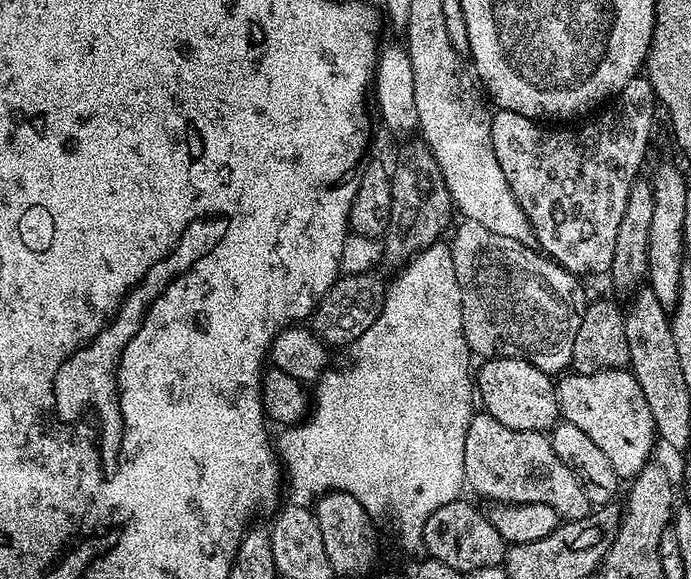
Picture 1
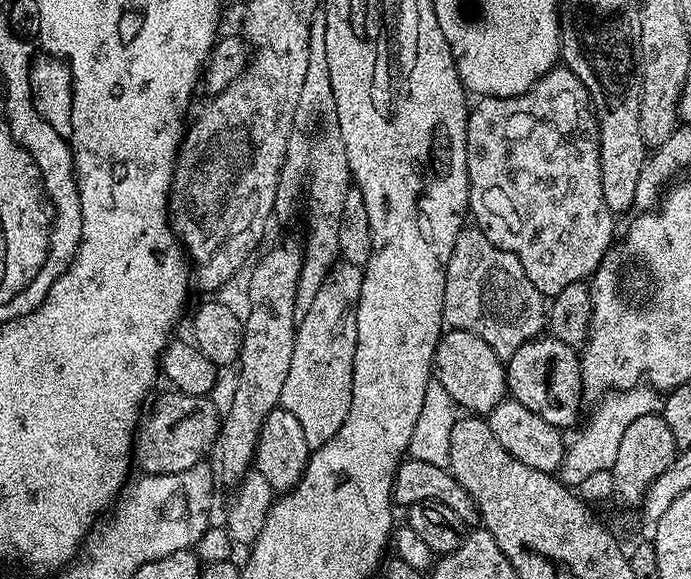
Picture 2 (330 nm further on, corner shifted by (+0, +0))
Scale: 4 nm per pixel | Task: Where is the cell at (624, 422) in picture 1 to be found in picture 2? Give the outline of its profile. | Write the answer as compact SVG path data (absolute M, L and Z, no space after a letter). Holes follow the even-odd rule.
M541 334L536 339L518 346L514 354L506 361L508 374L508 391L511 399L522 402L526 410L534 410L550 426L561 430L568 430L568 427L580 416L580 400L582 401L582 385L580 382L580 358L577 349L573 345L557 340L551 334Z

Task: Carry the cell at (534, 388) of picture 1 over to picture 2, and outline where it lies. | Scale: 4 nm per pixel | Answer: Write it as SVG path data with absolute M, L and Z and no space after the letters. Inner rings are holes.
M448 330L441 335L436 347L434 376L446 388L458 409L468 414L490 413L509 395L505 361L500 360L482 338L469 332Z

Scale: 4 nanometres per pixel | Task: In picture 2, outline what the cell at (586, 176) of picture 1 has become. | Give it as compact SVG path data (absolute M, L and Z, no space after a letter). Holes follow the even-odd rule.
M563 66L552 68L521 96L511 96L510 98L486 96L477 99L471 105L468 114L466 170L468 171L468 206L471 219L476 219L473 221L483 228L486 238L490 238L490 242L494 242L494 246L514 254L518 258L518 262L522 262L522 270L526 270L526 278L530 278L530 282L534 282L534 286L544 297L551 298L562 290L566 290L566 286L587 281L602 262L604 255L608 253L608 249L613 247L612 220L614 220L614 214L606 206L606 198L602 198L600 131L596 125L596 114L592 110L592 99L588 96L586 86L582 86L582 82L571 68Z

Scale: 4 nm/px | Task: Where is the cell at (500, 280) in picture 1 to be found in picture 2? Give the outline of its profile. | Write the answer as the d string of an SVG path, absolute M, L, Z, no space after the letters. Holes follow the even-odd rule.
M465 226L458 234L458 242L454 242L454 254L450 254L450 262L446 270L446 290L444 291L444 322L449 329L458 332L469 332L478 338L482 338L482 342L486 342L486 346L490 346L490 350L494 350L494 354L498 354L498 358L502 361L508 361L514 354L514 350L518 350L518 346L522 346L526 342L536 339L546 328L546 297L544 297L534 286L534 282L530 282L530 278L526 278L526 270L522 270L522 262L518 262L518 258L514 254L510 254L506 250L502 250L498 246L494 246L494 242L490 242L490 238L486 238L483 228L479 226Z

